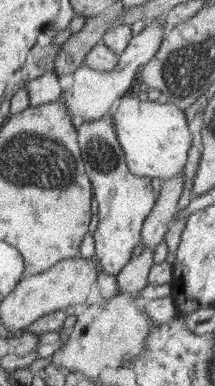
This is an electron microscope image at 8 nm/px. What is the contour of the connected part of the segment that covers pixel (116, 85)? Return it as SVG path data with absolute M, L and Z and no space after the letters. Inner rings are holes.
M160 18L148 23L149 25L146 25L139 34L134 35L128 46L119 53L118 64L110 73L91 69L84 62L73 72L73 87L63 91L66 103L62 102L62 104L67 108L75 123L102 118L108 113L114 100L118 100L130 90L136 89L135 79L138 77L140 70L159 51L163 41L162 35L168 32L168 28L165 28L165 22Z

